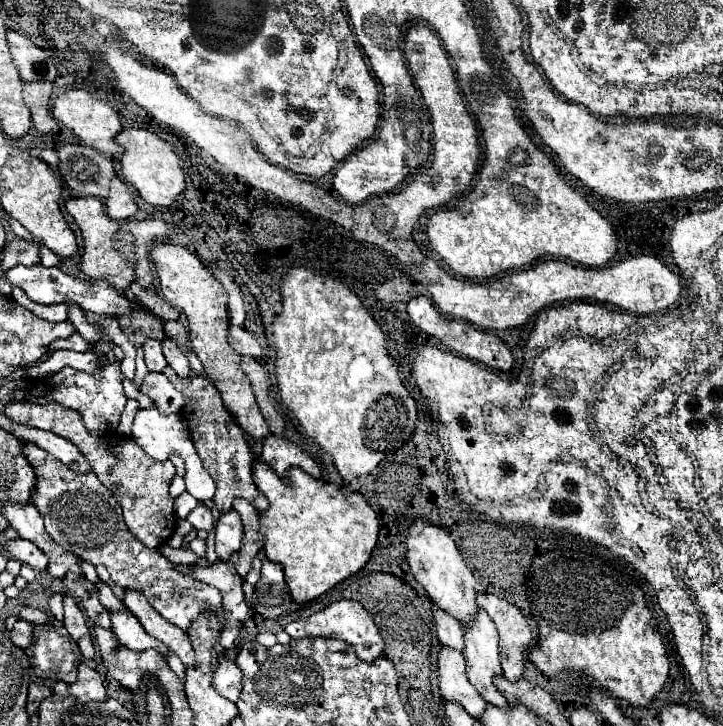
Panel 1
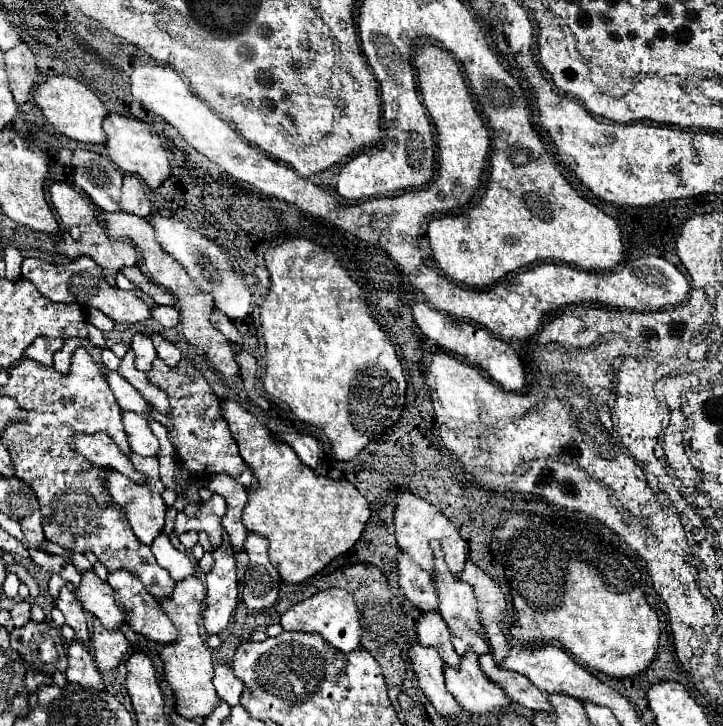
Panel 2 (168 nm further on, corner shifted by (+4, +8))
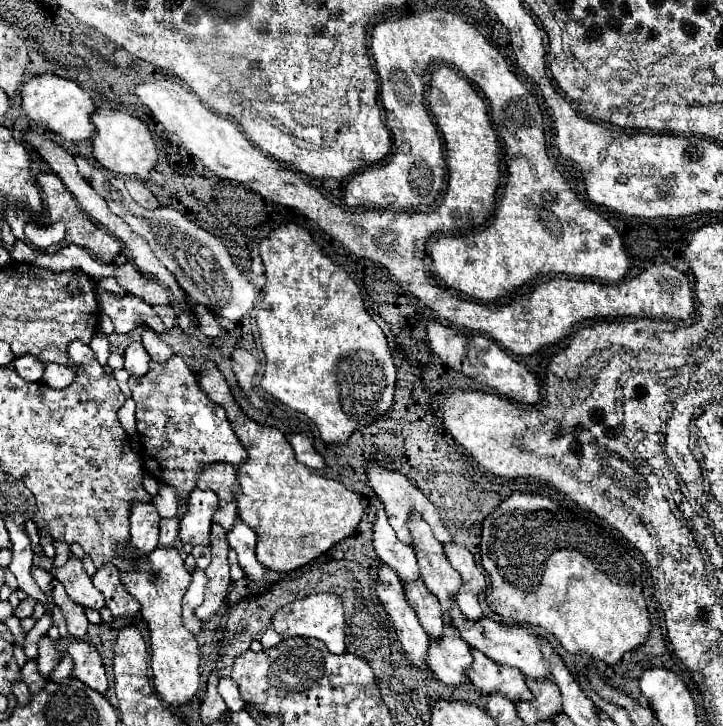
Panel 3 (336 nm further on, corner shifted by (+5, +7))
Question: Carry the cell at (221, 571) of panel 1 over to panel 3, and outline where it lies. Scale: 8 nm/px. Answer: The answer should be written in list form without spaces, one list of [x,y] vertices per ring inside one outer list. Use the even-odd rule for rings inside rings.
[[[212,525],[212,563],[206,569],[208,575],[208,585],[204,591],[204,603],[194,611],[198,619],[208,621],[218,613],[222,603],[226,601],[228,589],[230,589],[230,563],[228,563],[228,541],[226,541],[226,531],[222,525]]]

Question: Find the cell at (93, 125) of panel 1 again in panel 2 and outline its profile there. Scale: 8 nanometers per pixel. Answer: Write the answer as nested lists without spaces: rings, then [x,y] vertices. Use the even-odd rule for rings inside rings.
[[[53,76],[35,88],[33,100],[35,106],[43,112],[45,120],[67,138],[85,144],[105,142],[105,132],[101,128],[101,122],[107,116],[107,110],[101,106],[101,100],[85,84],[73,80],[71,76]]]

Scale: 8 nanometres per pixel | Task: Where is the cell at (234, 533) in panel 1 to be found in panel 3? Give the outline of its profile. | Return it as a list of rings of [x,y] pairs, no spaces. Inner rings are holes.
[[[194,489],[188,497],[190,509],[180,521],[180,539],[190,545],[210,545],[212,515],[218,509],[216,493]]]

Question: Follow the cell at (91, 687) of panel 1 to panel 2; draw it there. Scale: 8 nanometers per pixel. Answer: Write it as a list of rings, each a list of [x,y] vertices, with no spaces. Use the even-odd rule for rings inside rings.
[[[73,640],[69,650],[67,650],[67,680],[69,682],[75,682],[79,686],[85,686],[85,688],[95,688],[95,690],[103,690],[103,678],[95,666],[95,660],[93,656],[89,654],[89,648],[83,646],[81,642]]]

